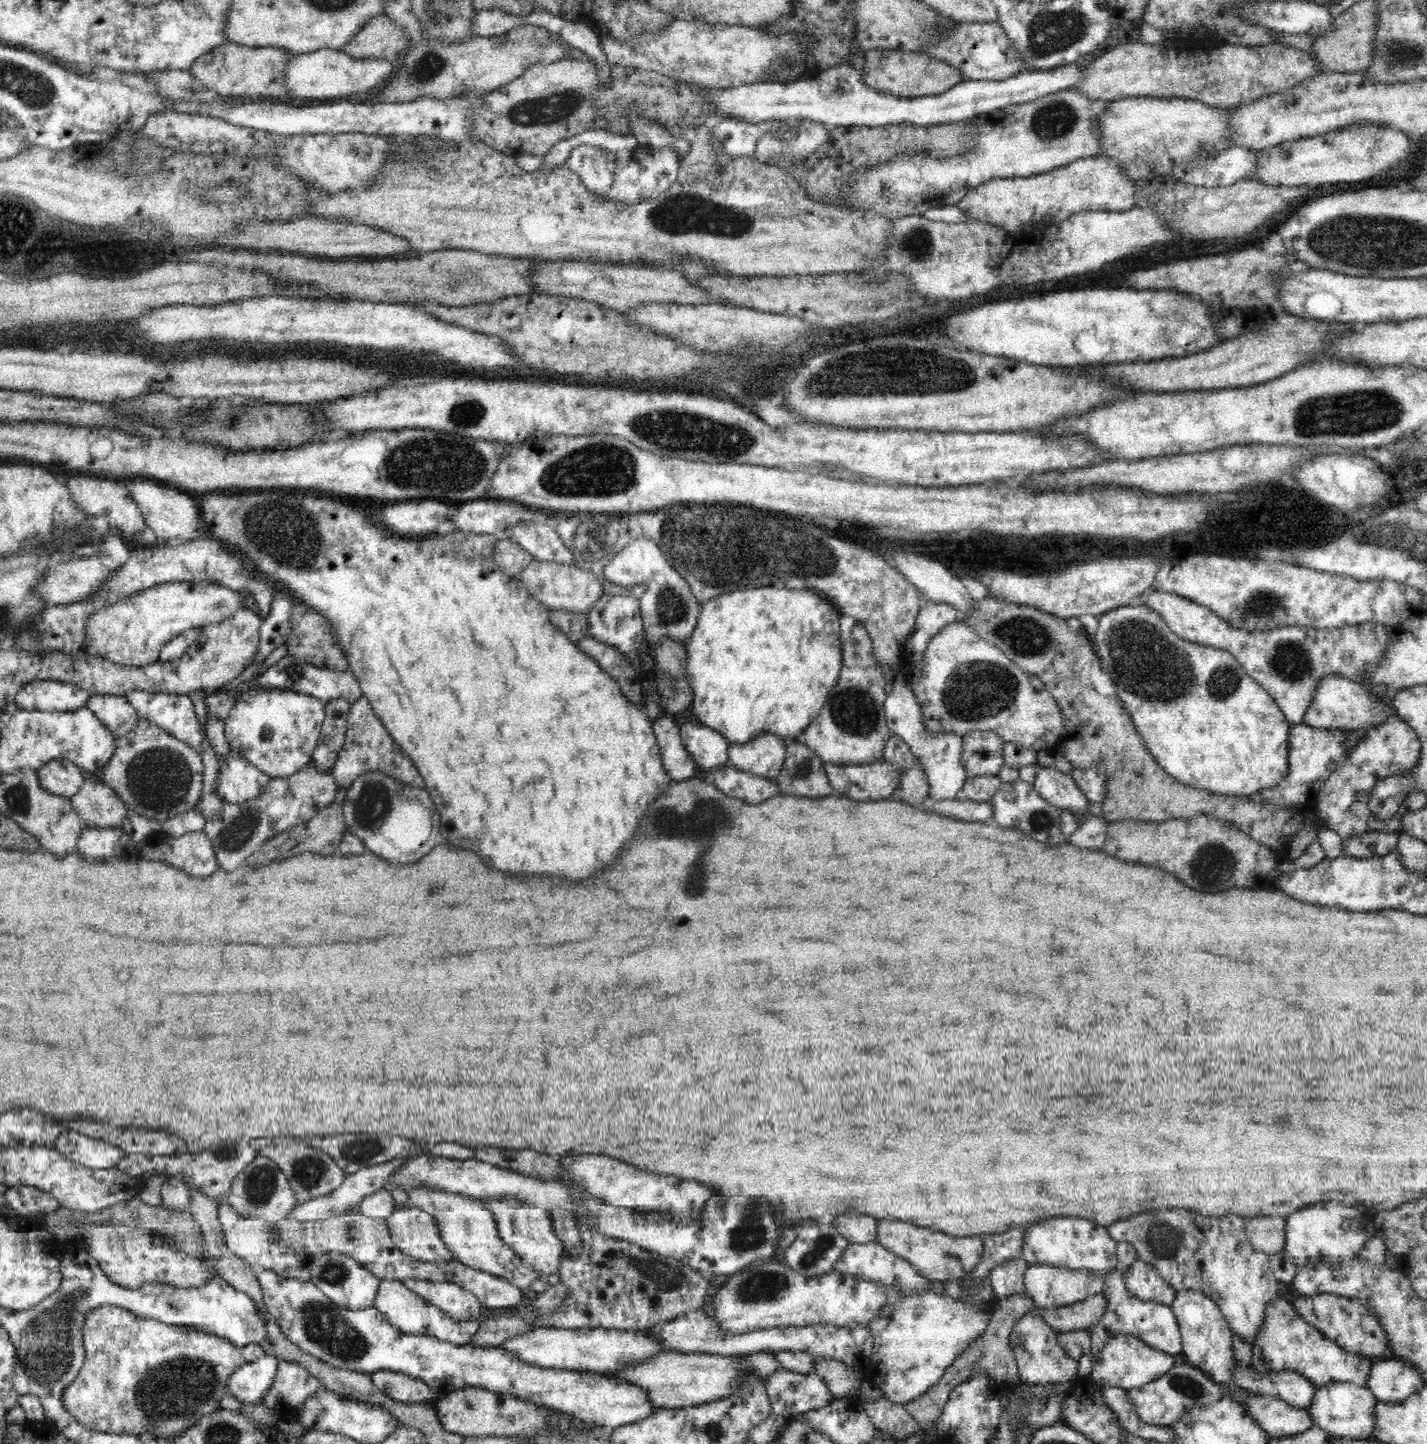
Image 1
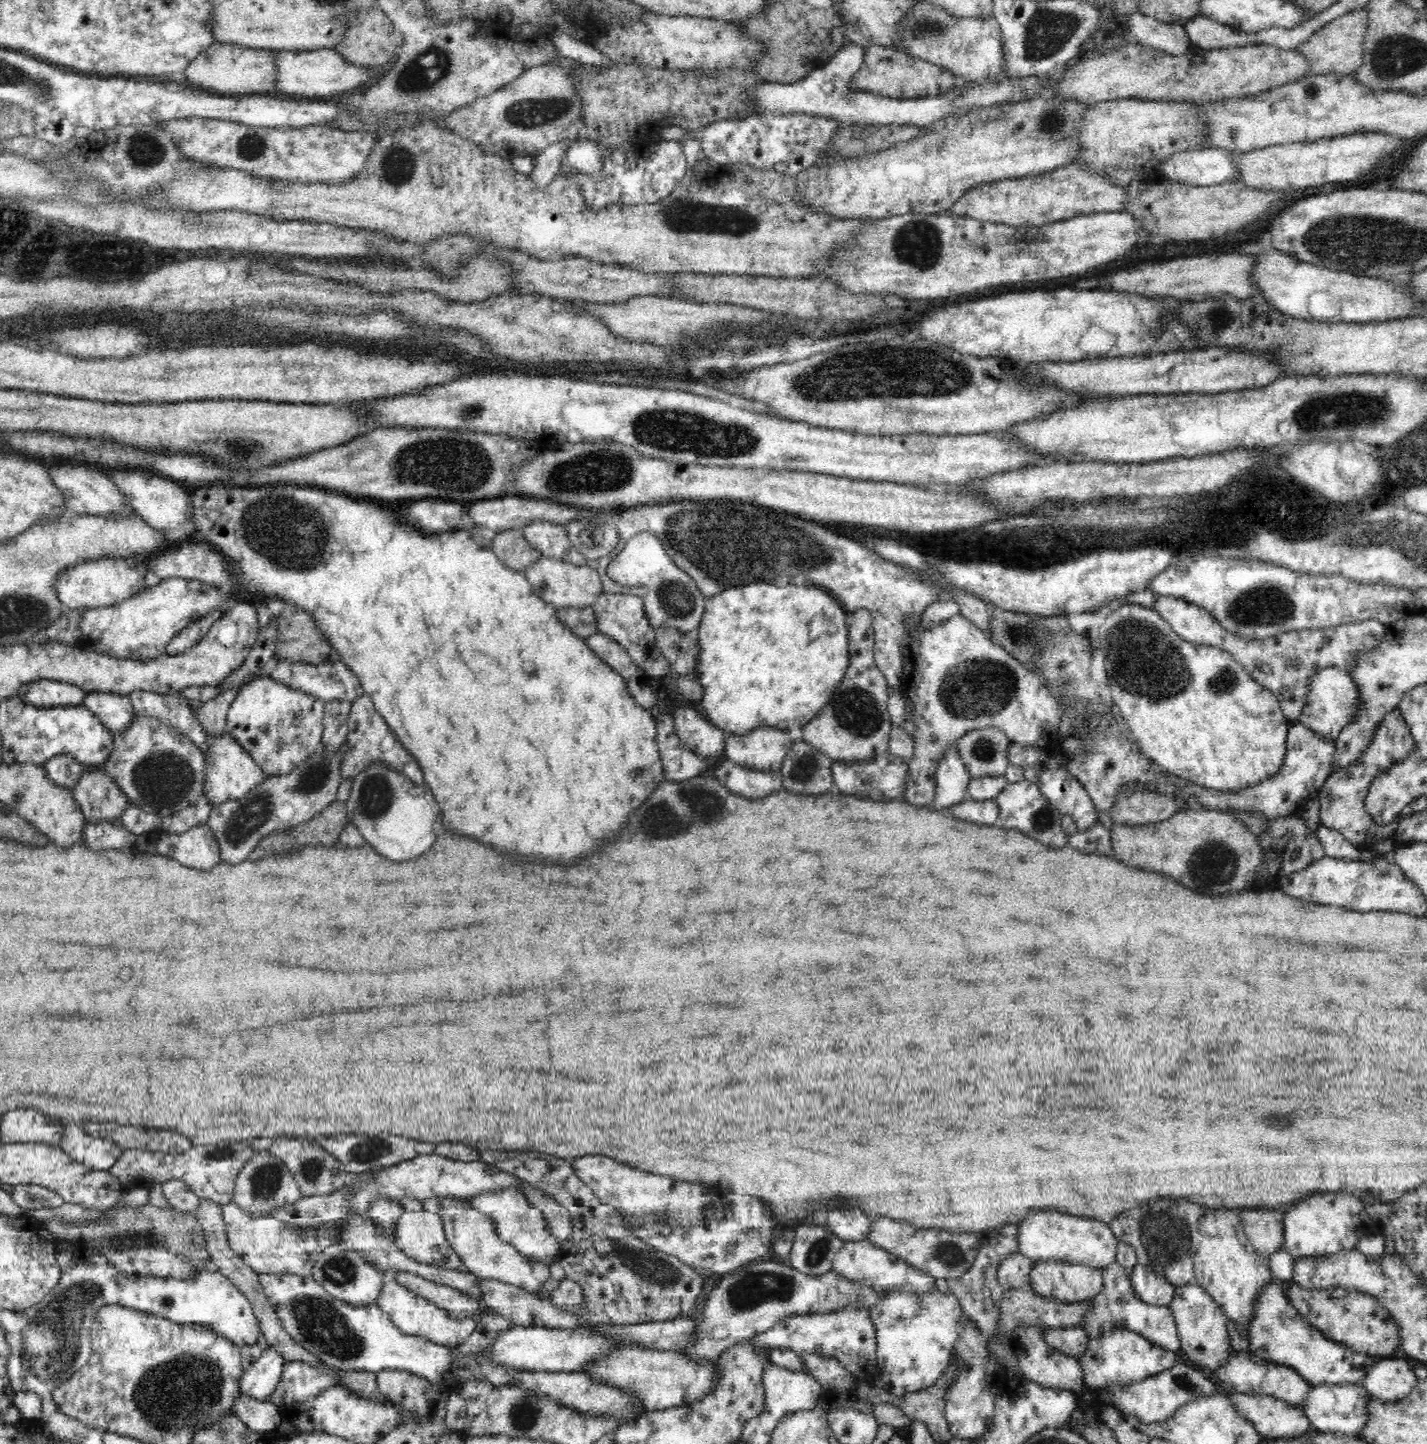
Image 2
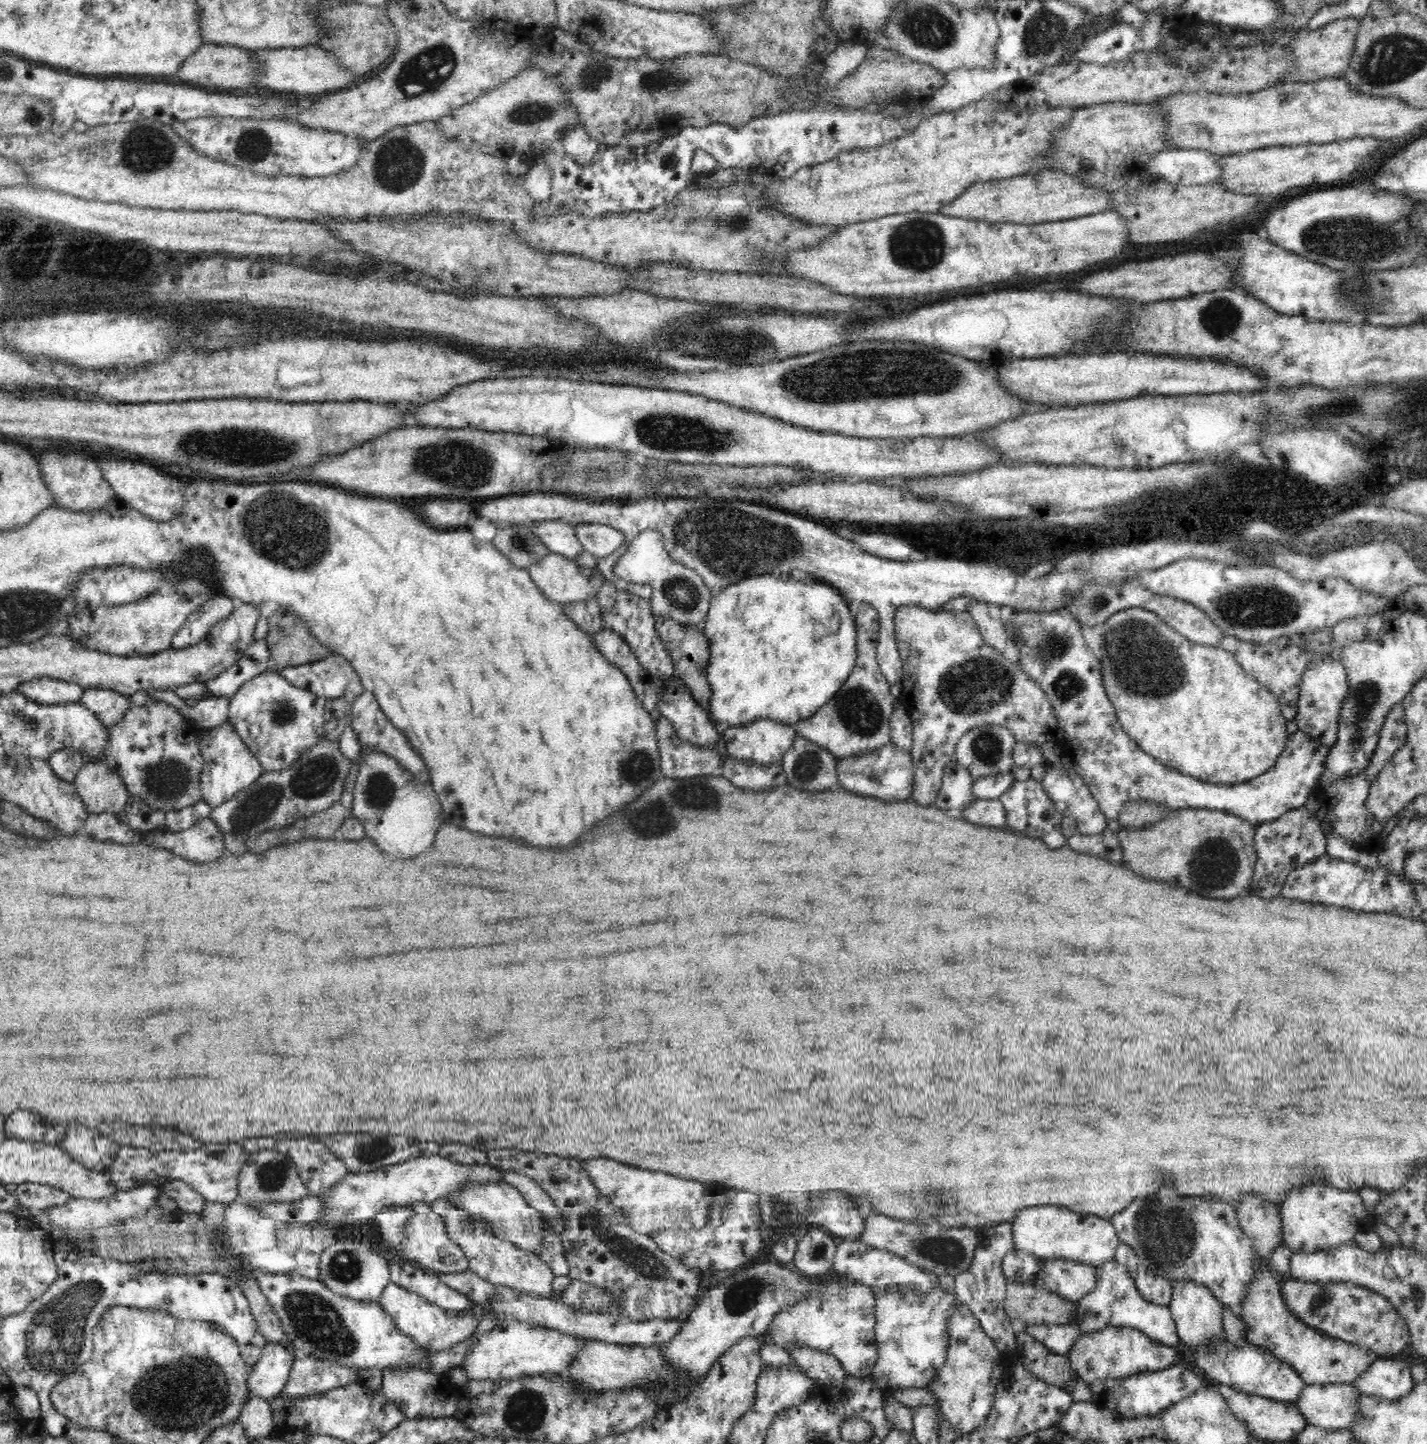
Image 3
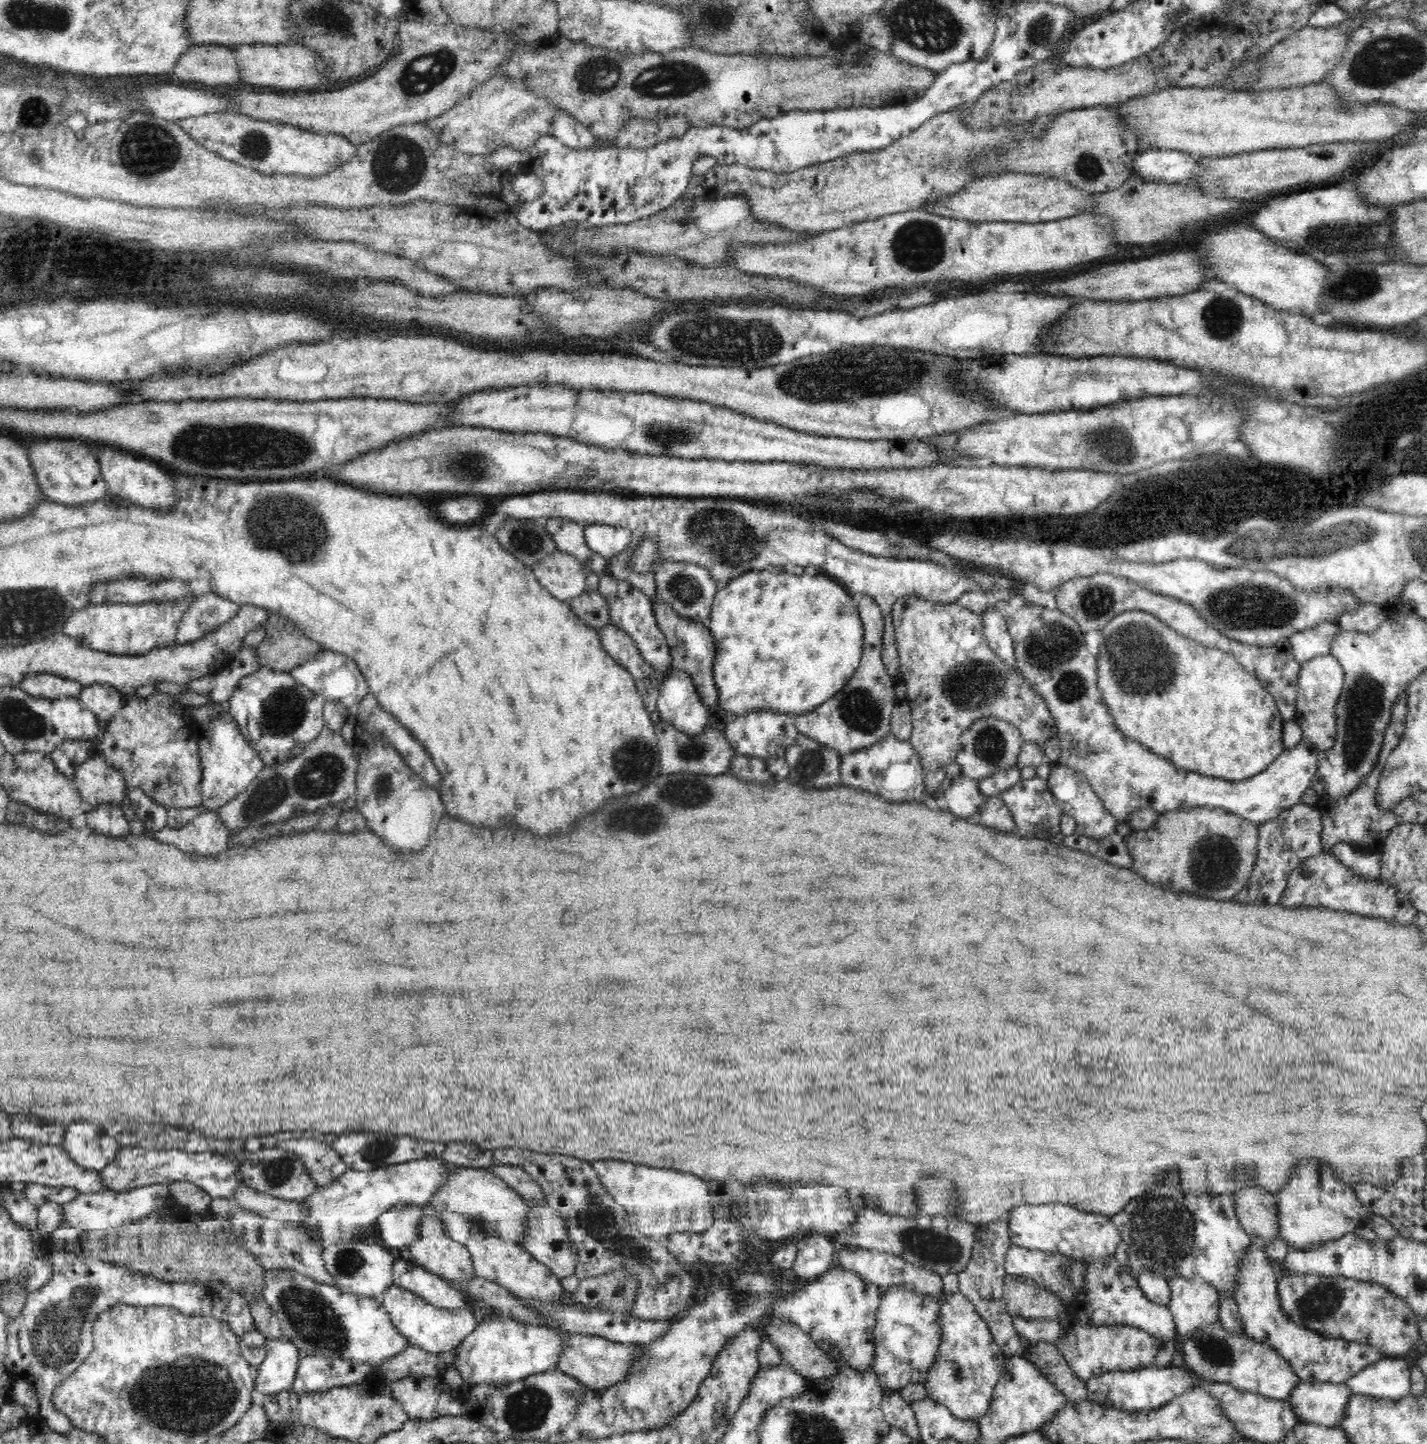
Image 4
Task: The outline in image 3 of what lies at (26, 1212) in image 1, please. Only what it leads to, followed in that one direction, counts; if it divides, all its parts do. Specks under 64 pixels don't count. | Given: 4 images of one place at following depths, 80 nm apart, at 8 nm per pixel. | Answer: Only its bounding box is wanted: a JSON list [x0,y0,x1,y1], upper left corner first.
[16,1182,70,1210]

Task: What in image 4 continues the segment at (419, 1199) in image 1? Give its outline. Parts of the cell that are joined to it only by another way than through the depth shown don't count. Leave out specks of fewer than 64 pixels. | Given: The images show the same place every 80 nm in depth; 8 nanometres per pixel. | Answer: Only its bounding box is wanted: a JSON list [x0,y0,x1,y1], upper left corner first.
[437,1210,567,1303]

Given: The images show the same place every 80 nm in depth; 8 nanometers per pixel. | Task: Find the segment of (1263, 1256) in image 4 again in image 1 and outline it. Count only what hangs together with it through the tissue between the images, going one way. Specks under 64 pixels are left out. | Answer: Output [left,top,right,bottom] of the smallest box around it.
[1251,1298,1372,1388]

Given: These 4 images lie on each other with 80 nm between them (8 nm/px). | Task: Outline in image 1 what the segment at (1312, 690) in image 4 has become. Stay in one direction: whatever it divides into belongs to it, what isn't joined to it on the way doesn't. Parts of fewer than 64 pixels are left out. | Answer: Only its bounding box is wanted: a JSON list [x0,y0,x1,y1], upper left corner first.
[1304,675,1396,731]

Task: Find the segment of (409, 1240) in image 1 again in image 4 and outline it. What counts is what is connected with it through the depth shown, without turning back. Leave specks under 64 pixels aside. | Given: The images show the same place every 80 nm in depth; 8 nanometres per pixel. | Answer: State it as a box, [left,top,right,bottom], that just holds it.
[404,1214,475,1282]

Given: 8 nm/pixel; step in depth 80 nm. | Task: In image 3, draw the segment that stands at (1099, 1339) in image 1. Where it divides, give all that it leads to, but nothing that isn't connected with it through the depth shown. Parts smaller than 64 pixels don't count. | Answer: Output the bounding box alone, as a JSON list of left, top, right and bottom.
[1074,1260,1179,1347]

